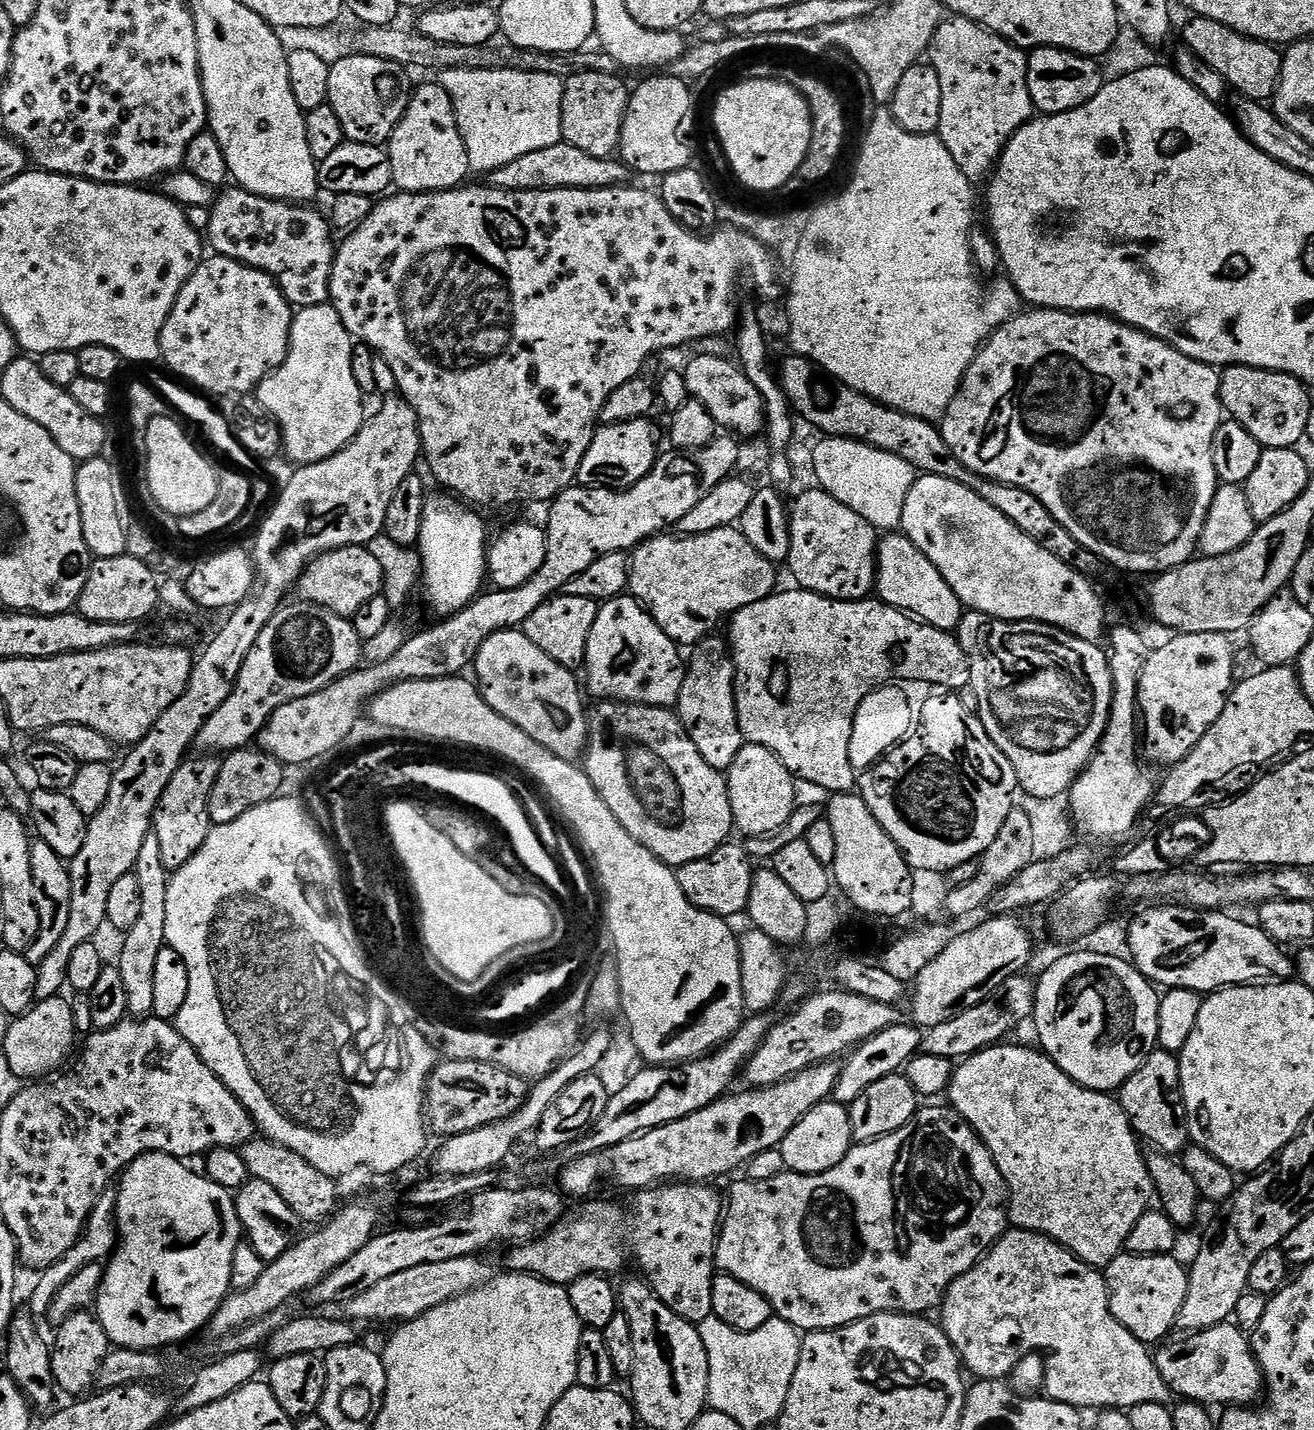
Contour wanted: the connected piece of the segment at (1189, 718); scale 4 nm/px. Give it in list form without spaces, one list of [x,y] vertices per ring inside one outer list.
[[[1182,632],[1171,638],[1157,652],[1149,651],[1136,695],[1143,743],[1148,743],[1149,754],[1163,766],[1177,764],[1202,742],[1202,734],[1226,710],[1228,695],[1234,687],[1232,644],[1225,633]]]

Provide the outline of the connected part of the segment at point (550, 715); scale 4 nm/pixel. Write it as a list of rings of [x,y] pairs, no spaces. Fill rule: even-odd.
[[[523,630],[499,632],[478,650],[474,665],[475,683],[486,703],[502,718],[514,722],[534,742],[550,750],[558,758],[579,761],[588,746],[590,716],[584,712],[584,700],[580,697],[582,684],[576,681],[577,673],[550,658],[550,654],[538,650]]]

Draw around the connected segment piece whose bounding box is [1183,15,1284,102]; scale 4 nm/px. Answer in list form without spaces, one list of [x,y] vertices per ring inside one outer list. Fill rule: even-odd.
[[[1193,15],[1191,19],[1184,28],[1183,43],[1198,54],[1206,66],[1218,70],[1229,89],[1236,91],[1237,88],[1241,97],[1261,102],[1271,101],[1275,97],[1284,65],[1284,57],[1277,45],[1238,34],[1222,26],[1222,22],[1214,22],[1205,16]]]

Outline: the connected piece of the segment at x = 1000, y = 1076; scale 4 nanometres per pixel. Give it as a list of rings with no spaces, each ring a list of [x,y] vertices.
[[[1001,1042],[993,1047],[983,1048],[982,1051],[967,1057],[952,1073],[952,1083],[948,1085],[946,1100],[952,1103],[951,1107],[954,1111],[980,1135],[980,1141],[990,1150],[1008,1187],[1007,1209],[1011,1223],[1017,1229],[1049,1236],[1051,1240],[1055,1240],[1057,1244],[1067,1248],[1080,1260],[1085,1260],[1093,1268],[1103,1270],[1108,1267],[1115,1256],[1119,1256],[1125,1251],[1124,1243],[1130,1230],[1134,1230],[1134,1222],[1138,1222],[1138,1218],[1142,1218],[1142,1214],[1149,1211],[1151,1204],[1148,1203],[1153,1203],[1154,1200],[1151,1176],[1147,1170],[1148,1162],[1145,1153],[1143,1151],[1140,1153],[1141,1141],[1138,1139],[1136,1131],[1132,1129],[1128,1115],[1122,1110],[1119,1099],[1115,1095],[1083,1088],[1078,1082],[1070,1079],[1049,1056],[1045,1056],[1043,1051],[1037,1050],[1035,1047],[1033,1047],[1034,1049],[1023,1048],[1020,1044],[1008,1043],[1012,1042]]]

